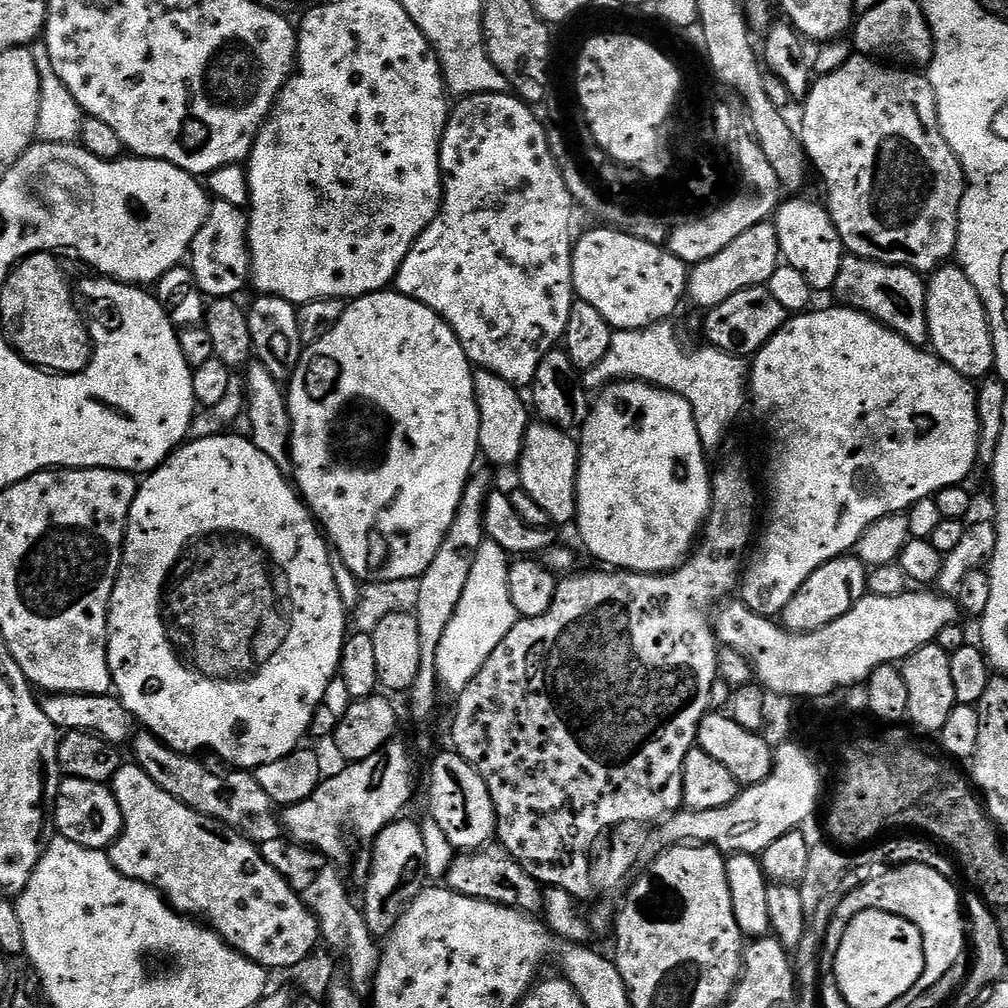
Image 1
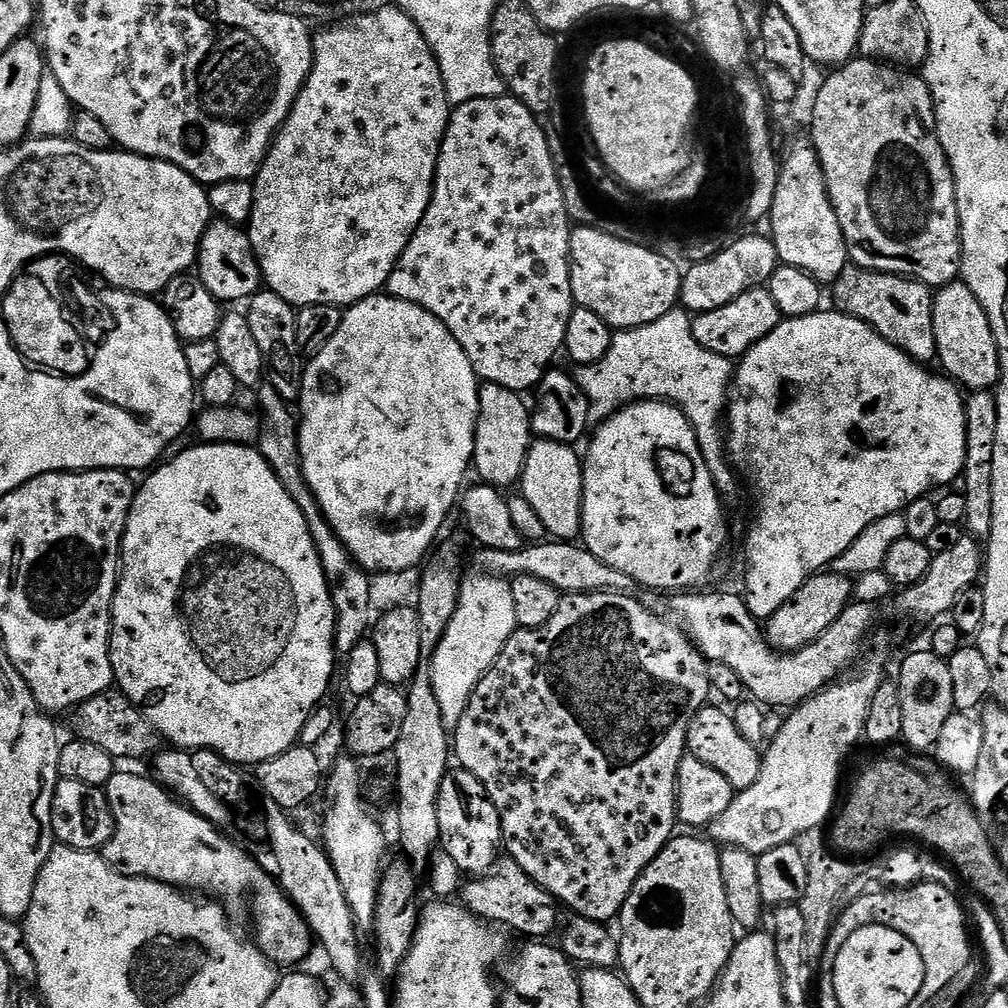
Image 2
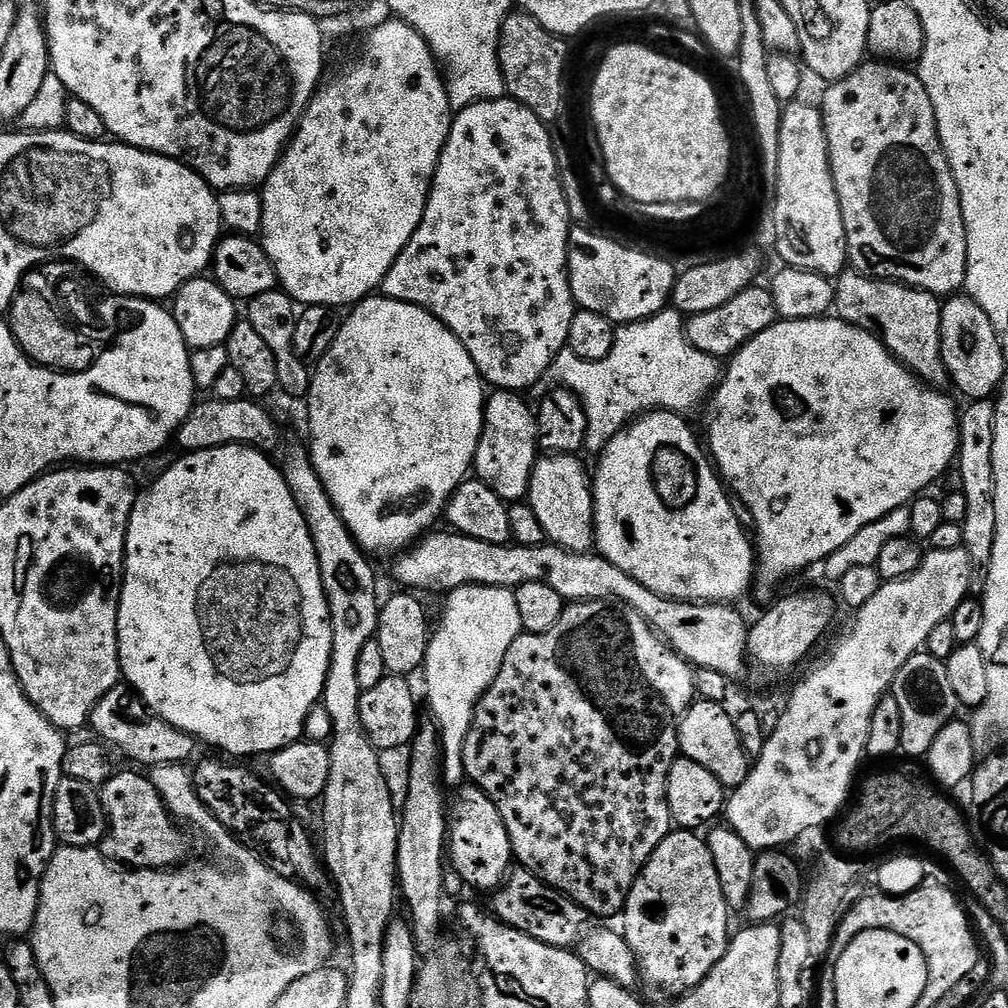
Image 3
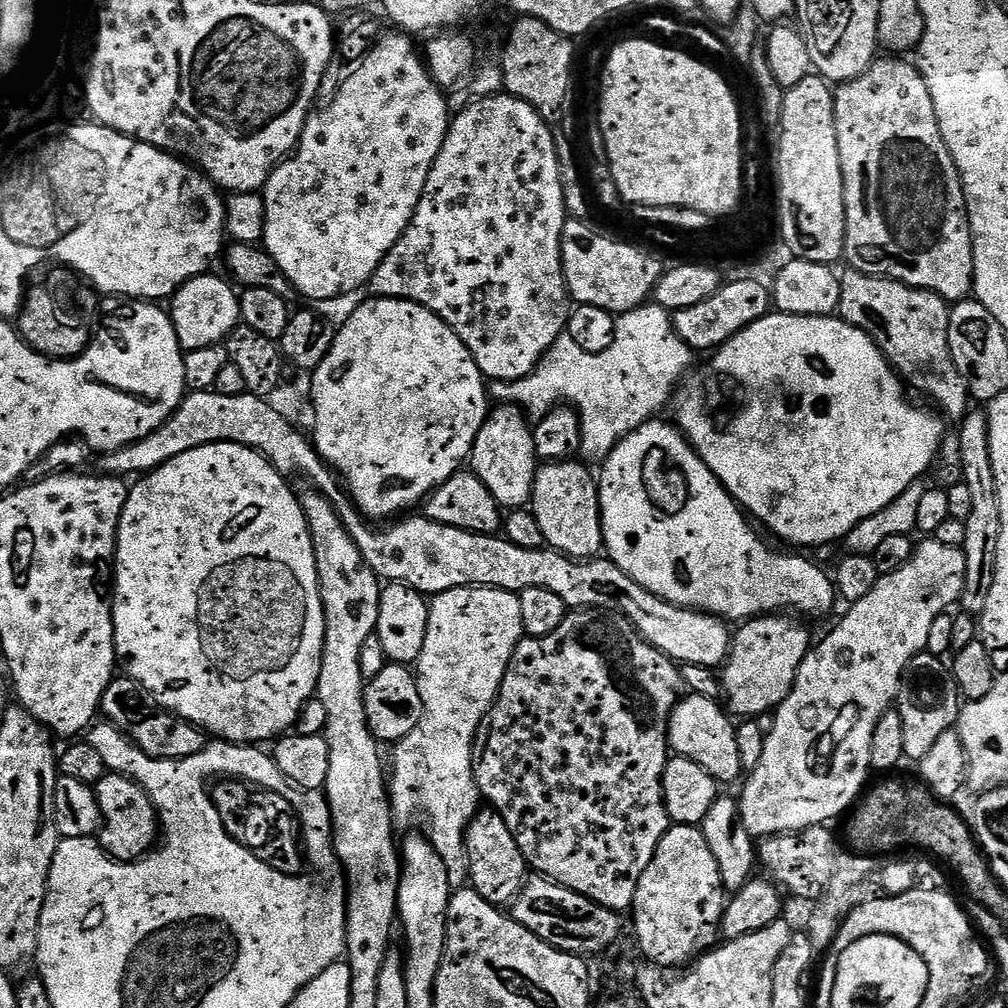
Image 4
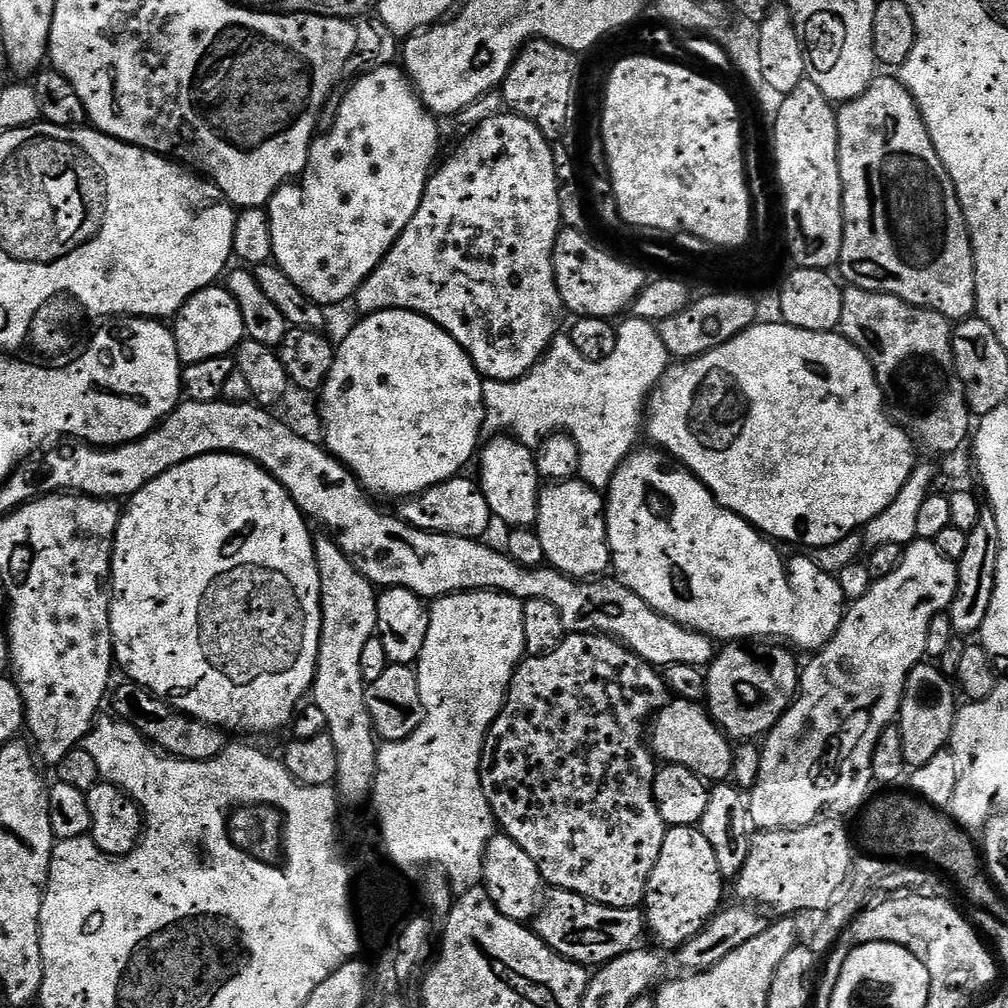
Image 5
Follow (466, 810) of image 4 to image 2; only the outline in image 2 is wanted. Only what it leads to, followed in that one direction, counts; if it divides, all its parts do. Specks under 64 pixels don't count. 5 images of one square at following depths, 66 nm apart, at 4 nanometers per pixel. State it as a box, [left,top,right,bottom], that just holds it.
[432,574,517,729]

